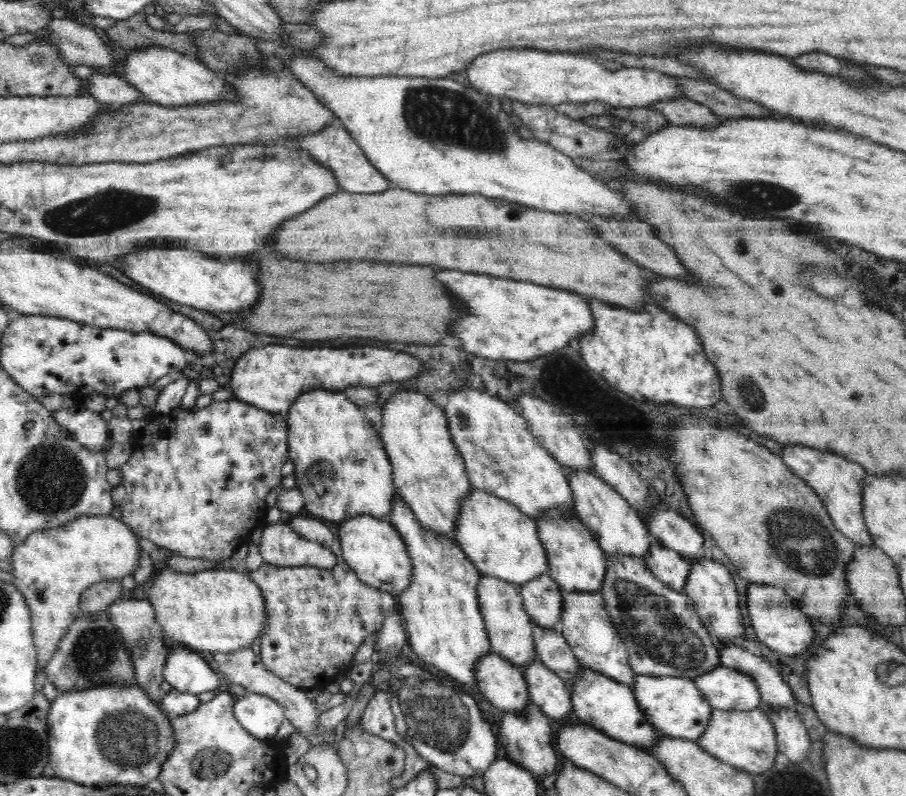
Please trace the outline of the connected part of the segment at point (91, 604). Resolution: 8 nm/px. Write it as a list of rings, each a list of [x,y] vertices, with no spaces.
[[[100,581],[91,584],[82,593],[79,605],[83,614],[92,615],[106,610],[124,594],[122,581]]]

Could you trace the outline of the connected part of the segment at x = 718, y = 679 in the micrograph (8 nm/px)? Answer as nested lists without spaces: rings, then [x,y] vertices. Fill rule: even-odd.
[[[724,665],[701,674],[693,681],[714,709],[749,711],[758,709],[762,701],[752,678]]]

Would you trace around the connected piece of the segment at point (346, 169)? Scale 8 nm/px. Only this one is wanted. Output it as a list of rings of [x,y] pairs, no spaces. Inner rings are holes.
[[[328,125],[314,134],[308,136],[300,136],[300,138],[288,138],[288,144],[300,147],[302,150],[308,151],[308,155],[312,159],[316,159],[318,163],[322,163],[324,167],[334,171],[336,175],[336,183],[340,190],[347,193],[372,194],[384,192],[384,190],[394,187],[394,183],[384,177],[378,169],[370,163],[368,157],[364,155],[364,151],[352,139],[352,135],[344,128],[336,128]]]

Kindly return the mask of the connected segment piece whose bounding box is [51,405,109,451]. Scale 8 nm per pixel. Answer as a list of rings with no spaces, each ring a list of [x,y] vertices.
[[[81,406],[51,412],[54,420],[73,434],[76,443],[103,451],[108,440],[107,422],[96,412]]]

